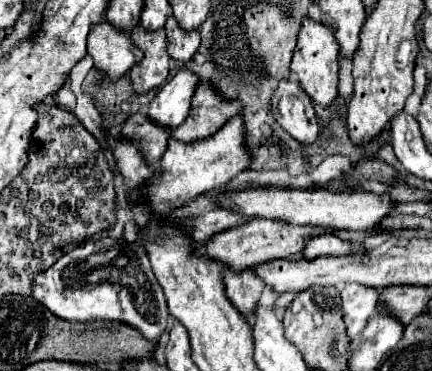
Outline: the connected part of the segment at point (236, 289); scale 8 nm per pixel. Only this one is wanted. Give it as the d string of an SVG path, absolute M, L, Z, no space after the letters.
M224 271L224 281L226 281L226 295L230 303L240 311L242 317L254 315L254 307L260 303L260 293L264 289L262 279L258 279L252 271Z

